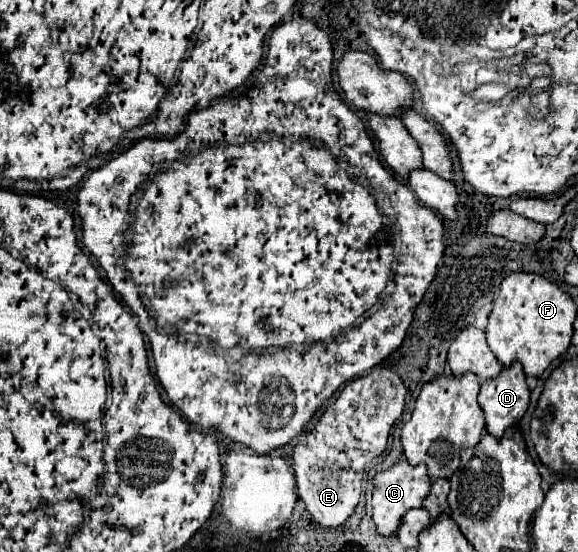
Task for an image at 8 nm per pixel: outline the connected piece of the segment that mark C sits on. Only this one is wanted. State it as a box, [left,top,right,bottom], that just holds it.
[372,460,432,536]

